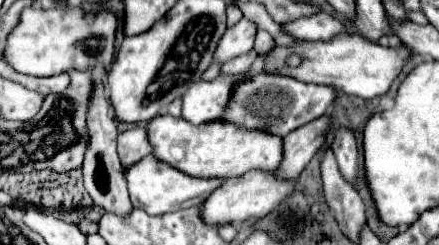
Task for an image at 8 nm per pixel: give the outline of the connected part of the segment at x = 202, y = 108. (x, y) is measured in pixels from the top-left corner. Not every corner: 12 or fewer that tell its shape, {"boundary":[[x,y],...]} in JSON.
{"boundary":[[257,56],[247,74],[195,82],[183,94],[181,118],[191,124],[219,120],[233,86],[263,70]]}

